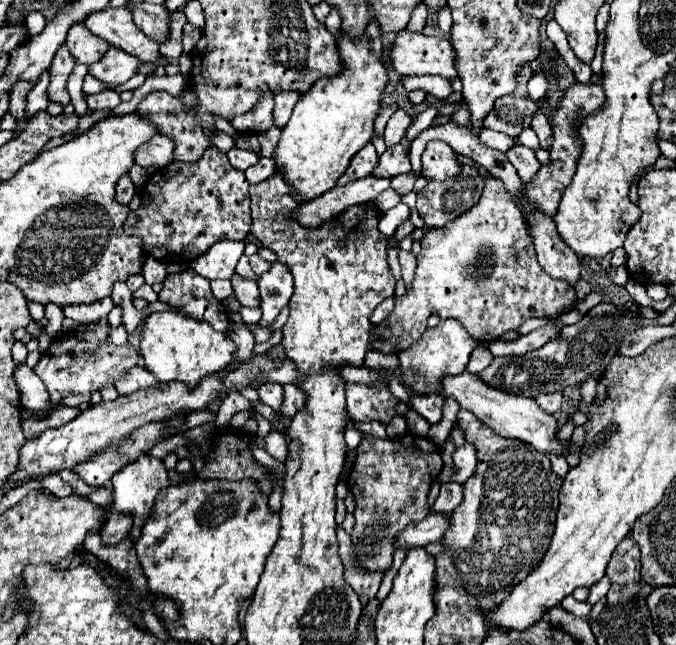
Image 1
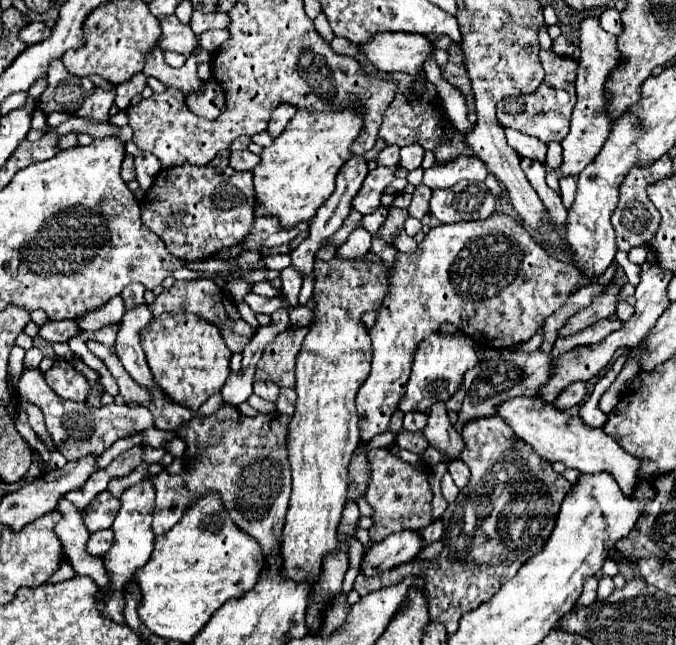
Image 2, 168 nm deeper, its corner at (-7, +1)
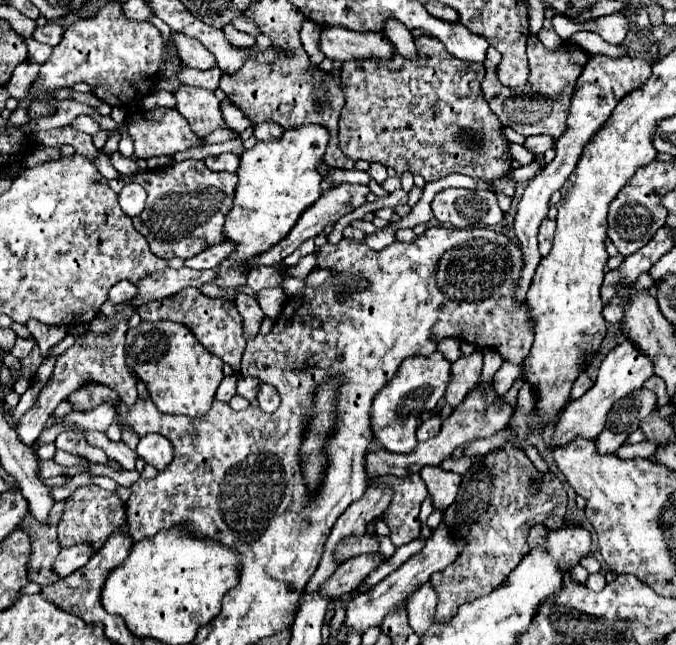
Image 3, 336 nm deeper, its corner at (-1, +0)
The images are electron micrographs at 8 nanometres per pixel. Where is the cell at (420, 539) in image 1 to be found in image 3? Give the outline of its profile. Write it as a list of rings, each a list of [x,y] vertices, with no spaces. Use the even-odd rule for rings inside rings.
[[[380,552],[368,554],[368,556],[362,554],[352,560],[346,560],[346,562],[342,562],[342,568],[338,568],[338,572],[334,572],[334,576],[330,576],[330,582],[326,582],[326,588],[322,588],[322,592],[326,592],[326,596],[330,596],[330,598],[348,594],[350,590],[360,586],[366,580],[366,576],[370,572],[374,572],[380,564],[384,564],[384,558]]]

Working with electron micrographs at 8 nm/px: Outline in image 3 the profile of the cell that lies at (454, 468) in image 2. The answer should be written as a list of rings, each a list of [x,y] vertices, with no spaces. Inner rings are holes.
[[[434,466],[423,467],[419,474],[422,476],[422,480],[426,482],[426,486],[428,486],[434,508],[446,510],[448,504],[452,504],[454,496],[458,494],[462,476],[456,474],[456,472],[444,472],[444,470],[434,468]]]

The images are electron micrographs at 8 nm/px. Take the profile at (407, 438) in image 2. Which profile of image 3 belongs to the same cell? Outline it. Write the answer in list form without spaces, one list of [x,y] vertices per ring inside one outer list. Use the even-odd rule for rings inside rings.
[[[438,350],[430,356],[410,356],[400,364],[398,376],[394,376],[394,380],[390,380],[390,384],[386,384],[386,388],[382,388],[382,392],[374,398],[372,428],[376,440],[380,440],[386,450],[396,454],[408,454],[416,448],[418,418],[422,412],[432,410],[444,396],[446,386],[452,378],[450,366],[452,362]]]

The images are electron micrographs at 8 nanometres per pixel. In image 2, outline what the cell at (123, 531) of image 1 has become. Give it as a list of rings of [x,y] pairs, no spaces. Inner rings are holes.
[[[106,529],[106,531],[96,531],[96,533],[92,533],[92,535],[90,535],[86,551],[88,551],[90,555],[102,557],[102,555],[110,549],[112,539],[114,539],[114,533],[112,533],[110,529]]]

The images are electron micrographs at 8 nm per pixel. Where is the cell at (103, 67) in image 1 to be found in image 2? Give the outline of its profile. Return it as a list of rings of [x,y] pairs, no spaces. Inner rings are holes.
[[[96,89],[92,97],[86,97],[82,107],[76,111],[78,117],[84,117],[84,119],[90,119],[92,123],[100,123],[100,121],[108,121],[110,115],[108,115],[108,109],[110,105],[114,103],[114,93],[116,89],[112,91],[106,91],[106,89]]]

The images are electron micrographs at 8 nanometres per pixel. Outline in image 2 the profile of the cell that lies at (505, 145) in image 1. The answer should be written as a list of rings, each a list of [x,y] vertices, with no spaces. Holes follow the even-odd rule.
[[[506,129],[506,139],[510,143],[512,149],[516,149],[522,157],[528,157],[528,159],[536,159],[536,161],[546,161],[546,143],[536,139],[536,137],[530,137],[530,135],[524,135],[520,131],[514,131],[514,129]]]

